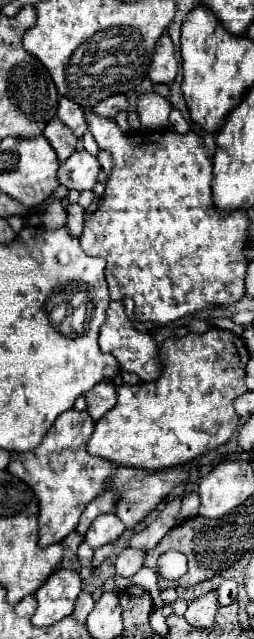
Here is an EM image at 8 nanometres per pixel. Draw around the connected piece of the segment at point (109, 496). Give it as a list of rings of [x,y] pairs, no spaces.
[[[103,492],[101,496],[97,496],[95,500],[91,500],[79,520],[79,526],[77,526],[77,532],[79,536],[85,536],[85,532],[89,530],[89,526],[93,524],[93,520],[101,514],[107,514],[107,512],[113,512],[113,504],[115,504],[115,494],[113,492]]]

